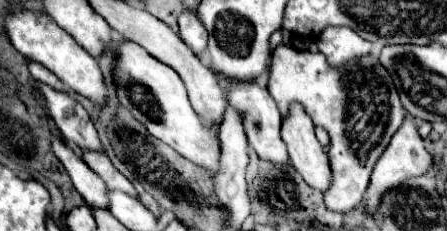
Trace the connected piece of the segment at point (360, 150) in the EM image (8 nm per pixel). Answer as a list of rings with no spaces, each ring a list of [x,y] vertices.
[[[281,42],[271,54],[267,90],[283,118],[289,114],[291,104],[299,102],[313,124],[329,132],[329,156],[331,168],[335,168],[335,180],[325,192],[327,210],[347,214],[357,208],[363,202],[375,162],[407,116],[387,70],[375,56],[351,60],[351,64],[335,70],[327,66],[321,52],[313,54]]]

